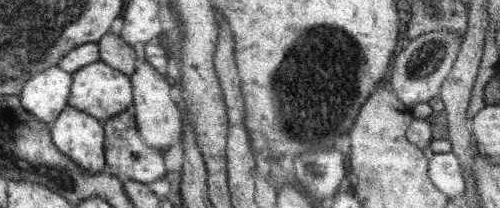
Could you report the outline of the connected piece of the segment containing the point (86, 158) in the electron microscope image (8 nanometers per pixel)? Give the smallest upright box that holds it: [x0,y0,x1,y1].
[50,105,105,173]

